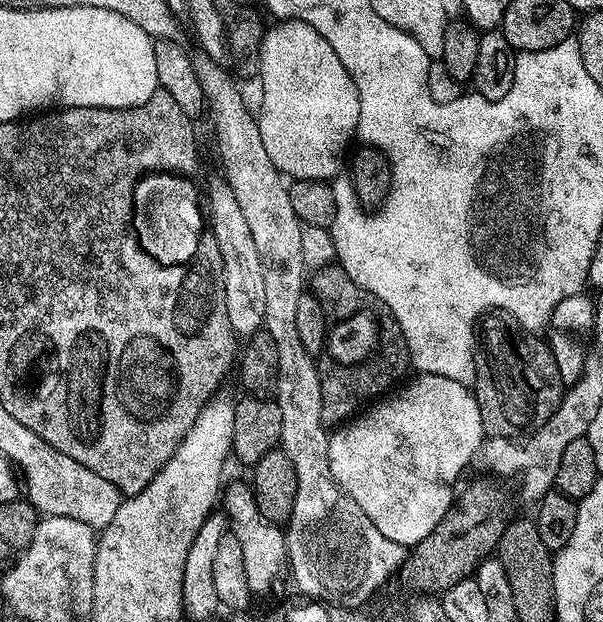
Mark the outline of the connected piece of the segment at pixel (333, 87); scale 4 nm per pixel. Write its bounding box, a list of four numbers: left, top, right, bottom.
[256,18,360,181]

